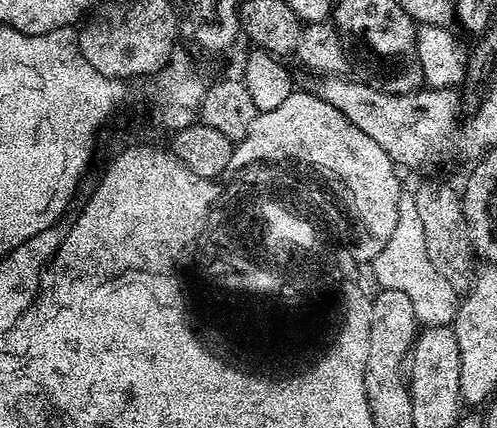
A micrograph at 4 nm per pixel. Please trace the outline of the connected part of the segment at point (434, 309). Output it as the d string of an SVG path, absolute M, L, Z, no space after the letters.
M408 189L401 190L397 226L387 240L386 247L373 258L374 277L379 288L405 292L415 308L417 322L423 326L451 326L459 309L460 299L450 283L430 261L426 252L425 231L422 228L415 194Z

